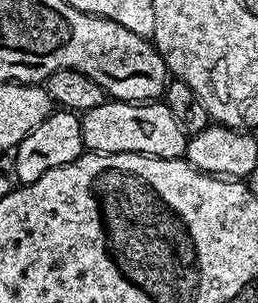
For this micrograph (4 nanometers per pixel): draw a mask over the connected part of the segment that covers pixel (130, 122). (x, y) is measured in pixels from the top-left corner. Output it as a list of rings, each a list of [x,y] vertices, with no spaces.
[[[108,101],[97,109],[82,112],[81,133],[83,145],[88,152],[101,155],[133,153],[152,155],[158,159],[181,159],[187,154],[188,135],[177,125],[177,117],[163,101]]]

